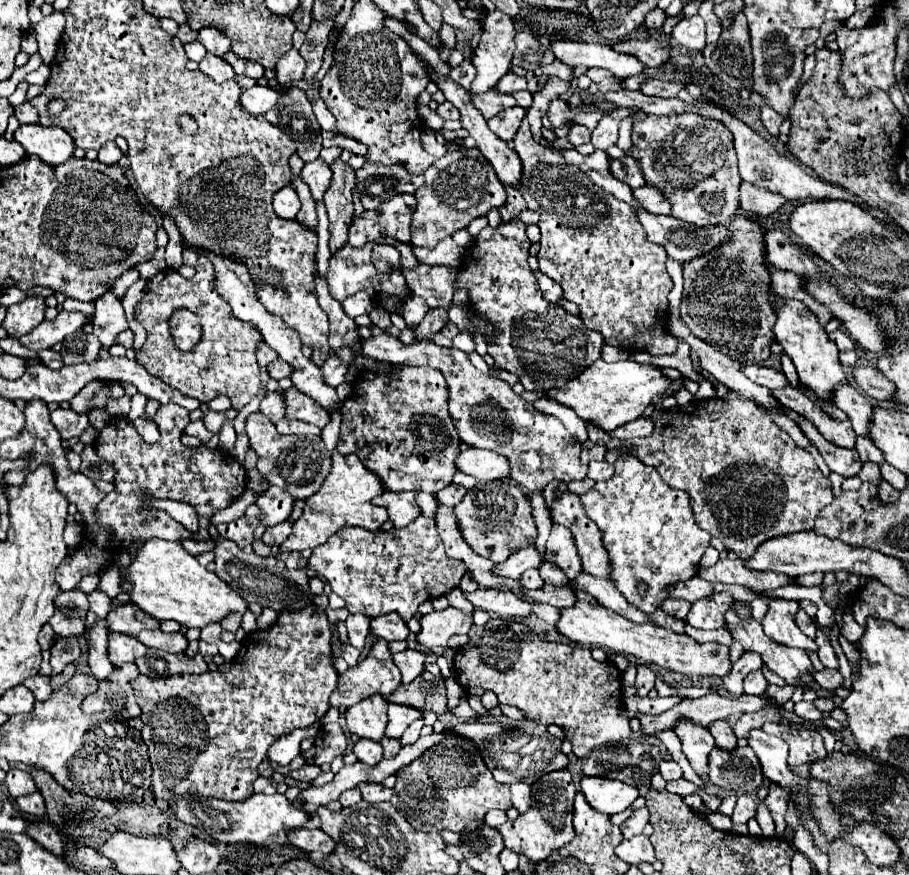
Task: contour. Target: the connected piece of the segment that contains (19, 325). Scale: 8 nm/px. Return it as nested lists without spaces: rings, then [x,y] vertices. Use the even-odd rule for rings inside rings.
[[[26,297],[24,301],[8,307],[2,327],[10,333],[10,337],[18,339],[18,335],[26,335],[28,331],[32,331],[32,327],[44,321],[44,311],[44,297]]]

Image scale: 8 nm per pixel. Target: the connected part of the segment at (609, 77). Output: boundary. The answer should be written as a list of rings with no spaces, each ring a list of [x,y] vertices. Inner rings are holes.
[[[588,69],[586,75],[598,85],[598,91],[600,91],[600,93],[608,93],[608,91],[618,91],[618,89],[622,89],[622,81],[624,81],[624,79],[612,75],[612,73],[606,71],[606,69]]]

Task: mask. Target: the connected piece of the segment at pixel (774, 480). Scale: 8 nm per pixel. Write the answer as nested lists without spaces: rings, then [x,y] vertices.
[[[712,397],[712,399],[692,399],[688,405],[676,405],[672,409],[656,409],[652,413],[652,421],[654,421],[654,431],[650,437],[632,437],[632,439],[610,439],[606,443],[606,451],[622,451],[622,453],[632,453],[636,459],[640,459],[644,465],[650,465],[654,467],[660,477],[674,489],[682,489],[690,495],[692,499],[692,509],[694,509],[694,519],[696,519],[696,525],[702,527],[704,531],[708,531],[710,535],[718,537],[726,549],[734,551],[740,559],[750,559],[756,551],[756,547],[760,543],[764,543],[764,539],[772,539],[776,535],[788,535],[788,533],[798,533],[798,531],[810,531],[814,527],[814,519],[818,517],[820,509],[830,505],[832,503],[832,489],[830,489],[830,481],[822,475],[822,471],[818,469],[814,457],[810,453],[806,453],[804,449],[800,449],[788,433],[784,433],[778,425],[774,425],[770,421],[770,417],[766,417],[754,401],[750,399],[744,399],[744,397],[726,397],[726,399],[718,399],[718,397]]]

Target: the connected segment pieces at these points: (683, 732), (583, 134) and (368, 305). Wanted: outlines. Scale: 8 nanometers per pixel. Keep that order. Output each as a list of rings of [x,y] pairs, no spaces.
[[[678,723],[676,735],[682,741],[684,755],[698,775],[708,775],[708,755],[714,747],[714,737],[704,727],[692,727],[692,723]]]
[[[572,123],[566,139],[568,139],[574,147],[576,147],[576,145],[582,145],[582,143],[590,143],[590,131],[588,131],[584,125],[580,125],[580,123]]]
[[[356,293],[352,297],[348,297],[344,303],[342,303],[344,311],[354,319],[358,315],[366,315],[372,311],[372,299],[368,297],[368,293]]]

